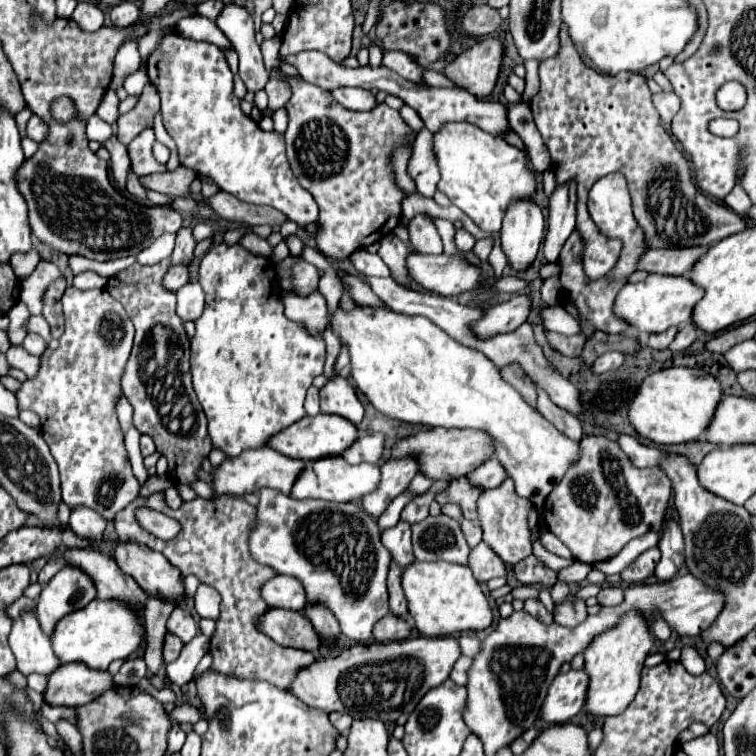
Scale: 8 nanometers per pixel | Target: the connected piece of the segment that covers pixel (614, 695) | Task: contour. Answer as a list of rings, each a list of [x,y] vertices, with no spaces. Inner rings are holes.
[[[637,610],[627,612],[615,630],[607,630],[597,636],[591,646],[583,652],[585,656],[585,672],[589,676],[589,692],[585,702],[585,714],[591,720],[605,720],[607,716],[621,714],[639,690],[643,662],[653,646],[653,634]]]

